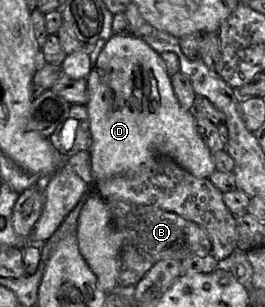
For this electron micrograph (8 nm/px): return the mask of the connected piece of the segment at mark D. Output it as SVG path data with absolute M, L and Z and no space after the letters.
M129 33L114 34L105 44L100 55L98 56L95 65L92 67L86 79L88 84L89 99L85 106L88 111L90 133L92 137L92 144L88 152L91 157L91 171L94 179L92 185L93 192L95 191L95 182L99 180L105 180L117 175L135 173L156 156L164 156L174 160L182 168L198 178L209 178L210 175L216 170L216 166L212 157L213 153L210 151L197 130L193 112L185 110L181 107L173 90L171 78L166 71L160 54L152 49L145 41Z

